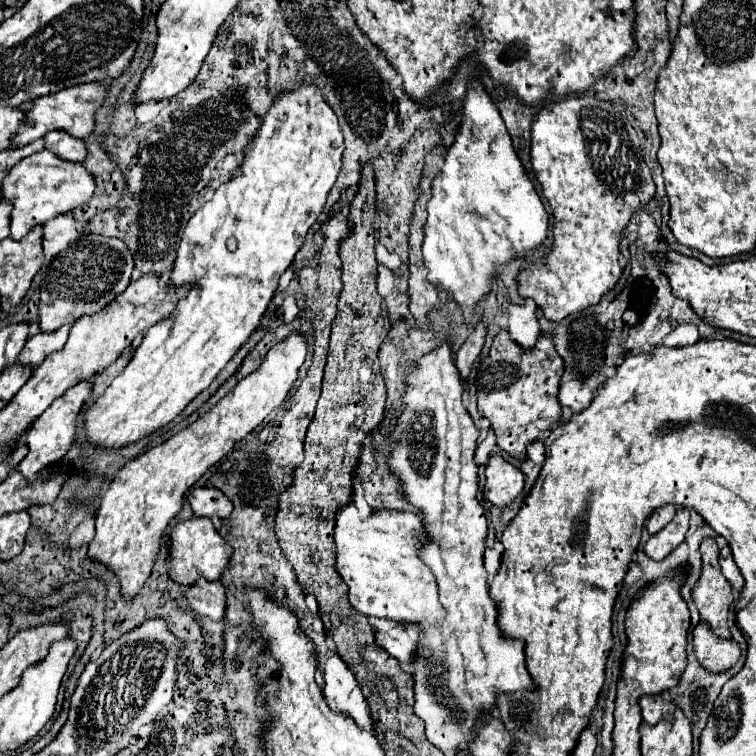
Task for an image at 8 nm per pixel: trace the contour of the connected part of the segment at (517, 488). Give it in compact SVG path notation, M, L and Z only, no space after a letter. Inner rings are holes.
M494 454L486 462L486 484L484 498L494 506L504 508L510 504L524 488L524 474L506 462L500 454Z

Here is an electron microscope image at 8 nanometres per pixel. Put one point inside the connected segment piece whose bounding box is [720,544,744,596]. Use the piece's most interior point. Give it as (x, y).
(729, 569)

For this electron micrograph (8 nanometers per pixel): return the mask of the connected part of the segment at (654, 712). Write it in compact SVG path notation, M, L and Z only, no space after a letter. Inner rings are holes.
M662 694L640 696L640 712L642 712L646 724L656 724L662 718L672 720L672 710L674 710L672 700L664 698Z

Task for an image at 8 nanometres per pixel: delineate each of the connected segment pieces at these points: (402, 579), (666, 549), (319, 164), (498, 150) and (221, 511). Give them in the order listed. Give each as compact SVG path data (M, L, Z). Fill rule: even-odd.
M354 502L336 512L336 570L348 586L350 604L358 612L394 622L434 622L444 618L436 580L430 568L416 558L416 532L420 532L420 516L412 512L374 510L370 516L360 516Z
M678 508L674 520L658 534L650 536L650 540L644 544L644 554L652 560L664 560L676 546L684 542L684 536L688 532L688 520L690 520L690 510Z
M316 84L300 86L300 90L284 92L276 98L250 148L246 148L238 174L230 182L222 184L214 192L214 198L186 224L170 274L170 284L192 284L188 294L178 300L176 310L168 320L162 320L162 324L156 324L146 332L124 372L116 376L106 392L84 410L86 440L92 446L118 450L150 436L172 422L202 390L212 384L218 372L258 328L274 296L278 278L292 264L296 252L304 244L306 232L326 204L326 196L342 166L342 152L344 142L336 114L328 108ZM230 240L236 242L234 248L228 246Z
M480 80L468 84L468 92L462 108L462 122L454 136L452 146L446 152L444 166L432 180L432 198L428 200L428 220L424 224L422 254L428 268L428 280L442 286L454 296L454 300L470 310L480 298L490 292L492 272L512 258L524 256L524 252L540 246L548 232L548 212L534 190L518 154L512 146L512 138L504 126L504 120L484 90Z
M210 486L192 488L188 494L188 502L194 516L228 518L232 512L232 502L220 490L210 488Z

